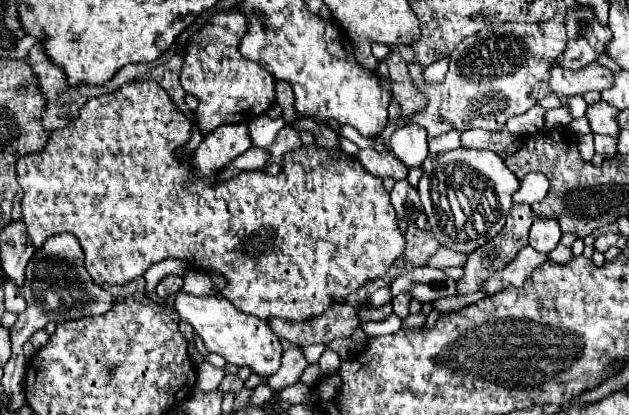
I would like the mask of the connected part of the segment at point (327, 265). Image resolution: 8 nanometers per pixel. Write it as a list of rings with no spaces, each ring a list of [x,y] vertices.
[[[153,80],[127,82],[125,86],[121,86],[121,90],[115,90],[113,94],[103,94],[103,96],[97,96],[97,98],[91,98],[89,102],[85,102],[85,106],[81,108],[81,114],[75,122],[71,122],[65,128],[53,130],[53,136],[45,150],[25,154],[17,162],[17,180],[25,192],[25,196],[21,200],[21,214],[23,214],[23,222],[27,224],[27,234],[31,238],[33,246],[41,248],[49,236],[59,234],[59,232],[71,232],[73,236],[77,236],[77,240],[81,242],[81,248],[85,252],[85,270],[89,272],[93,282],[97,282],[99,286],[131,282],[137,276],[145,274],[145,270],[149,266],[153,266],[155,262],[161,262],[165,258],[179,258],[179,260],[187,262],[189,268],[199,268],[205,272],[215,272],[215,274],[225,276],[227,286],[221,290],[221,294],[229,302],[233,302],[241,312],[257,316],[261,320],[283,318],[283,320],[291,320],[291,322],[305,322],[309,318],[323,314],[329,306],[345,302],[345,296],[349,296],[363,284],[381,278],[391,268],[391,264],[397,258],[401,258],[401,254],[405,250],[405,238],[403,238],[401,230],[397,228],[395,210],[389,202],[389,192],[383,188],[383,180],[369,174],[359,164],[357,158],[345,154],[339,148],[329,150],[329,148],[319,148],[317,144],[311,144],[311,146],[301,146],[297,150],[283,154],[283,166],[277,176],[261,174],[261,170],[251,170],[251,172],[241,172],[239,176],[235,176],[227,182],[215,184],[215,176],[195,178],[189,168],[189,158],[185,162],[177,162],[173,152],[177,146],[187,144],[189,136],[191,136],[191,122],[177,110],[177,106],[171,102],[169,94]]]

